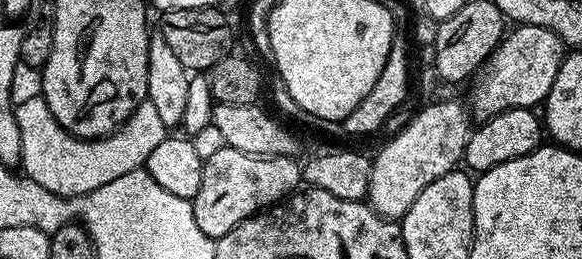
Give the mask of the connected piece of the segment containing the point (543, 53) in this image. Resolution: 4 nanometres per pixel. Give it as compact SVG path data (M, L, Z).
M514 25L493 49L493 54L485 61L472 83L473 91L467 101L472 117L482 123L511 108L533 110L540 107L547 92L551 92L551 84L555 84L555 75L559 73L566 53L565 43L555 32L538 26Z

